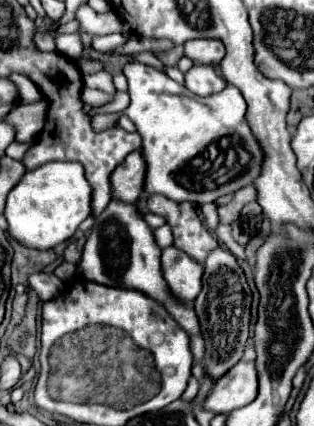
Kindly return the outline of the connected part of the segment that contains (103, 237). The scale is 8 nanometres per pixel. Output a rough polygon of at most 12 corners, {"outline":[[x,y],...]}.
{"outline":[[134,204],[96,216],[78,270],[160,300],[190,336],[194,308],[172,300],[160,248]]}

